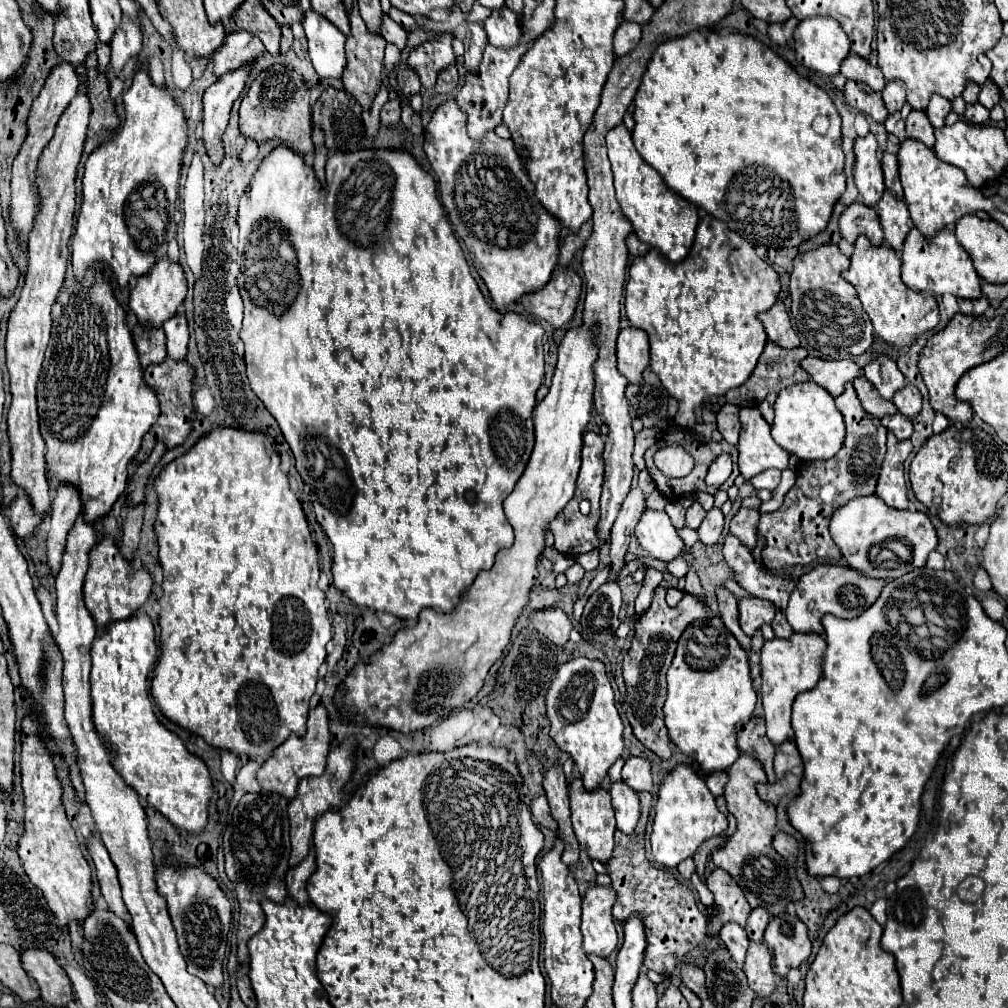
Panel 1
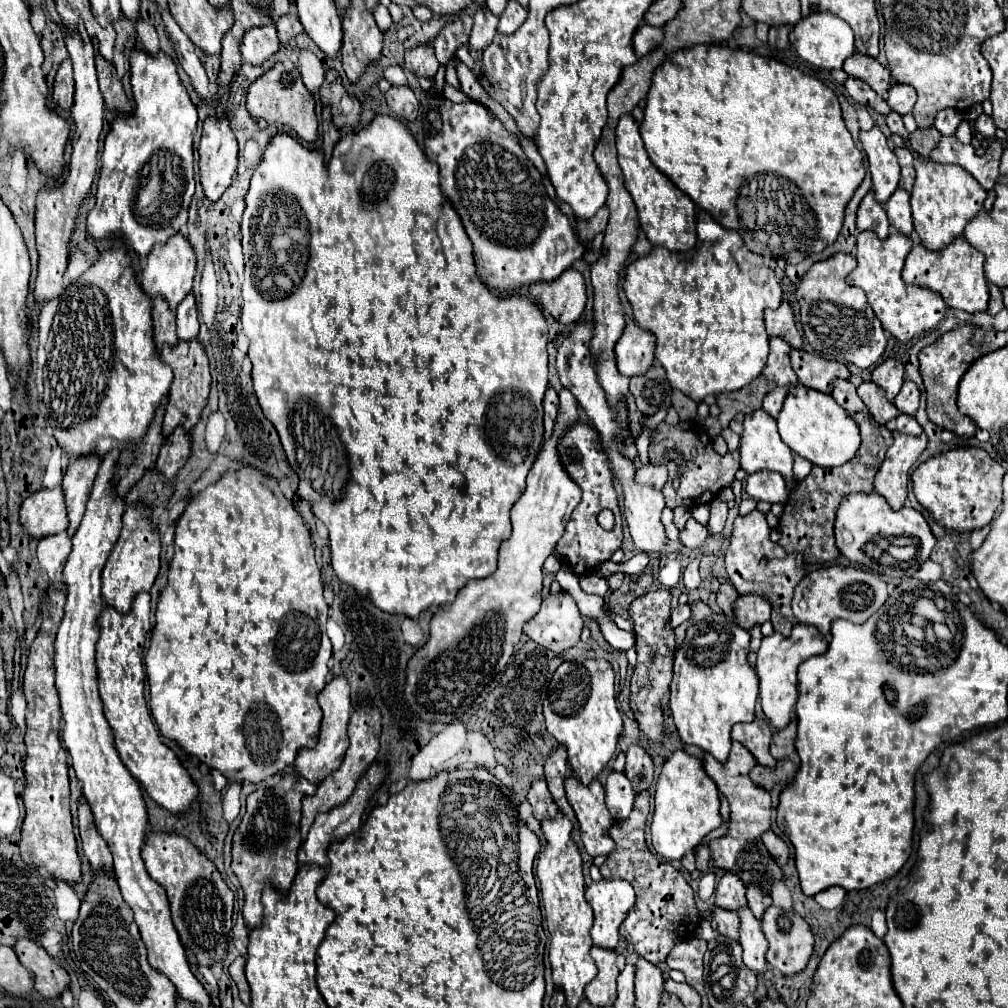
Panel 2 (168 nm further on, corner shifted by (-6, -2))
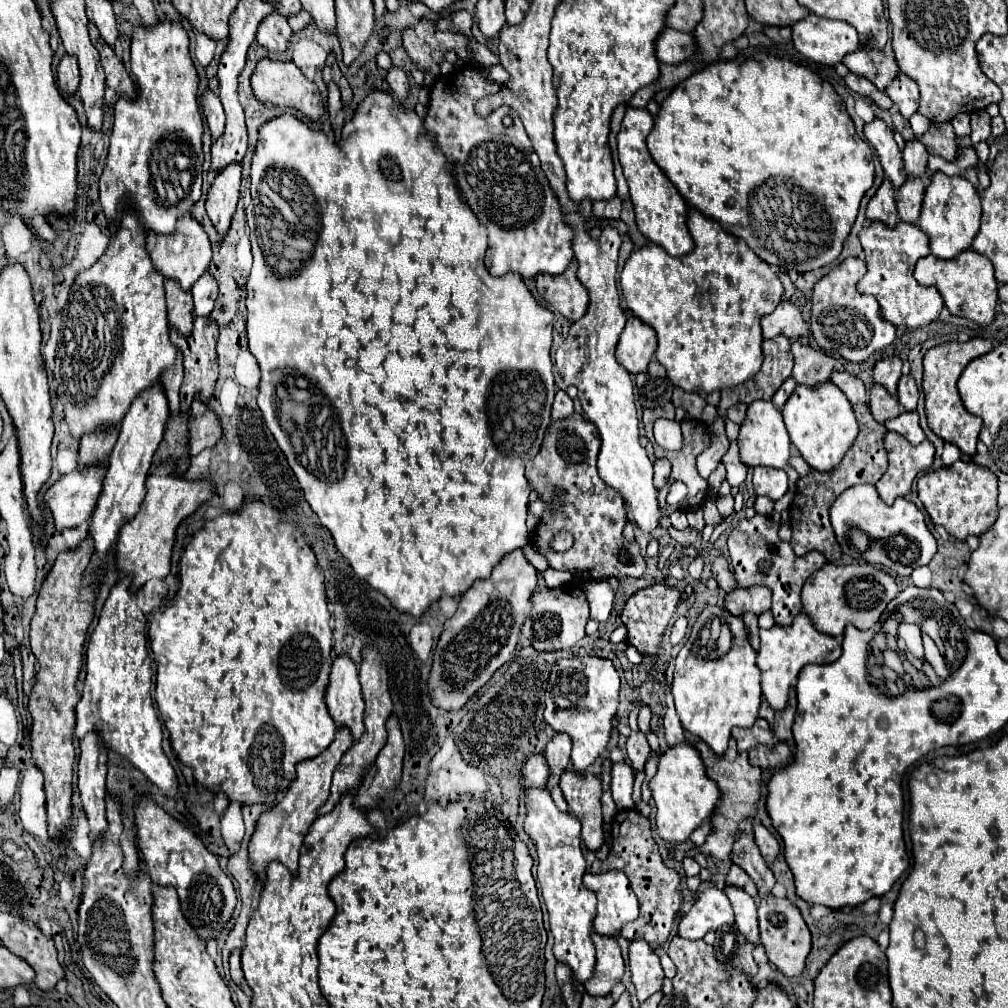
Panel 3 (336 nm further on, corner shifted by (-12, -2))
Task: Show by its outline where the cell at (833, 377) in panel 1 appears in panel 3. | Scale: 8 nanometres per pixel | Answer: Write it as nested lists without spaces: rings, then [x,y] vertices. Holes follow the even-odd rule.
[[[800,340],[792,342],[790,346],[794,356],[794,368],[792,378],[798,384],[816,386],[820,382],[828,382],[830,374],[836,370],[836,360],[822,354],[822,350],[814,350],[808,344],[802,344]]]

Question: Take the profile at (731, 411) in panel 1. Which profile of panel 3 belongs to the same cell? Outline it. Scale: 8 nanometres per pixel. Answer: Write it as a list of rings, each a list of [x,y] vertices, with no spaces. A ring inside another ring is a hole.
[[[736,404],[736,406],[730,406],[726,416],[736,422],[736,424],[742,424],[746,420],[746,404]]]

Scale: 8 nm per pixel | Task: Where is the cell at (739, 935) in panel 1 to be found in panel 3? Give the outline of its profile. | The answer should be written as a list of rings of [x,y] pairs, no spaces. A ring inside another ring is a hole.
[[[708,888],[698,894],[690,912],[682,916],[678,934],[688,940],[698,940],[708,930],[718,930],[724,924],[728,924],[728,926],[734,924],[730,900],[726,898],[726,894],[722,890]]]

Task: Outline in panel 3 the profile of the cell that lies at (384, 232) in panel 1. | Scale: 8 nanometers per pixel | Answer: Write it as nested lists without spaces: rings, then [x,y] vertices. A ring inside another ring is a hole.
[[[384,90],[370,92],[358,104],[354,118],[344,124],[340,146],[334,142],[334,134],[312,130],[292,114],[282,114],[264,122],[258,130],[258,144],[252,156],[252,204],[262,204],[260,196],[268,194],[266,190],[270,188],[286,204],[290,204],[298,226],[290,240],[292,248],[284,246],[282,258],[268,258],[270,254],[264,254],[264,240],[260,236],[264,234],[264,228],[258,230],[254,226],[254,236],[260,240],[252,238],[254,264],[246,282],[246,306],[250,310],[246,326],[250,352],[256,356],[262,370],[258,406],[268,430],[276,438],[288,466],[300,482],[306,502],[318,514],[322,526],[332,532],[336,548],[350,562],[358,578],[384,592],[398,610],[416,618],[420,618],[432,602],[440,600],[440,596],[460,596],[474,580],[490,578],[492,568],[506,554],[526,546],[530,536],[526,528],[530,486],[524,478],[524,462],[534,458],[540,450],[556,394],[550,362],[552,312],[540,308],[524,286],[520,274],[494,278],[486,270],[484,256],[488,248],[488,234],[460,196],[444,154],[436,150],[436,144],[430,140],[432,138],[424,128],[424,120],[414,110],[404,112],[402,106],[396,104]],[[278,416],[286,432],[278,432]]]

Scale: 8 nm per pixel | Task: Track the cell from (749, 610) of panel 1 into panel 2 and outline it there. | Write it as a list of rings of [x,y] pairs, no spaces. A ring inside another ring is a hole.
[[[746,594],[736,600],[734,606],[736,622],[744,630],[750,630],[756,624],[764,624],[772,616],[772,606],[766,598],[760,598],[758,594]]]

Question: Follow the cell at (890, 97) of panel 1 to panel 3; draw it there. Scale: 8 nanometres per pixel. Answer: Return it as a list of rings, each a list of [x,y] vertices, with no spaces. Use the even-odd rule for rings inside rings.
[[[900,72],[890,82],[890,86],[886,86],[886,94],[898,106],[898,110],[902,112],[904,118],[910,118],[918,110],[918,98],[920,98],[918,84],[912,78],[908,78],[906,74]]]

